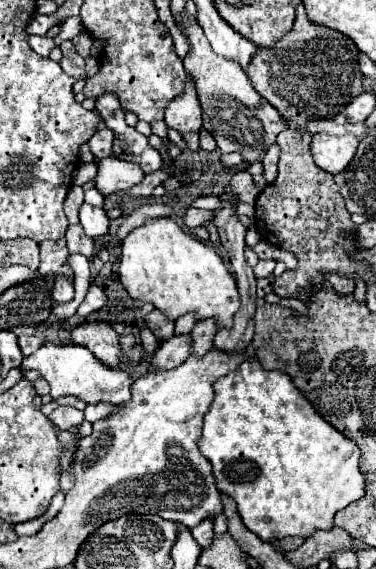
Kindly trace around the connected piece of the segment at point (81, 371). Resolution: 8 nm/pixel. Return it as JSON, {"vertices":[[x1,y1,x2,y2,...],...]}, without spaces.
{"vertices":[[45,342,43,348,37,350,37,356,23,358,21,364,23,370,37,370,51,386,51,398,57,400,59,396,71,394,81,398,87,404,125,404,131,396,129,388,133,384,133,378,129,378,123,370,111,370,105,364,101,364,87,348,81,348,77,344,71,346,57,346,51,342]]}

